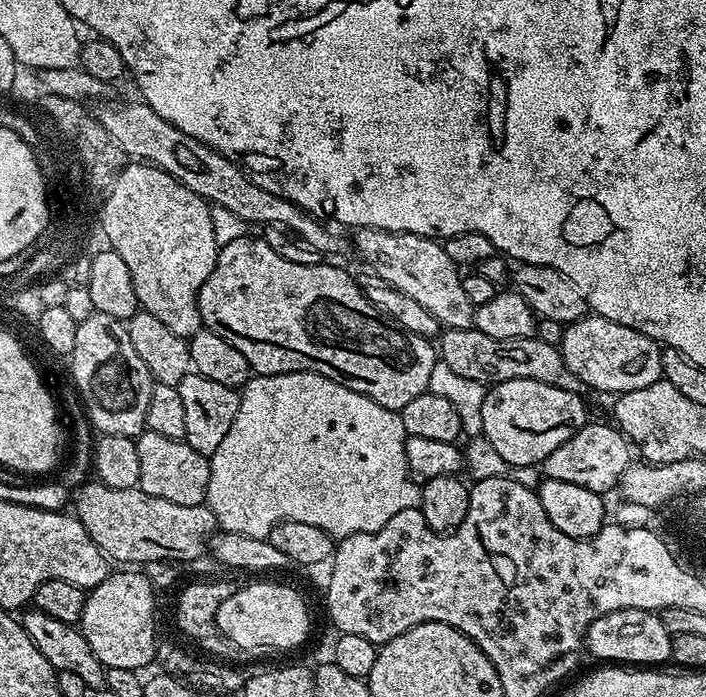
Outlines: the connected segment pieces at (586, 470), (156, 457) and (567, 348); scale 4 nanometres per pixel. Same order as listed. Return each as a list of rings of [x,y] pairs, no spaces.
[[[589,422],[582,430],[578,430],[578,434],[566,438],[566,442],[562,442],[562,446],[554,450],[554,454],[544,459],[543,475],[558,482],[575,482],[577,486],[586,486],[586,490],[601,494],[608,494],[611,488],[613,491],[629,464],[633,463],[634,452],[628,437],[619,428],[608,424]]]
[[[143,431],[135,437],[138,446],[139,488],[154,498],[166,498],[166,502],[178,502],[178,506],[198,506],[208,499],[210,482],[209,457],[198,454],[185,440],[166,438],[163,434]]]
[[[586,314],[567,325],[558,347],[566,366],[570,366],[573,374],[596,392],[619,394],[642,390],[642,386],[654,386],[664,374],[662,348],[657,341],[630,326],[610,322],[610,318],[595,314]]]

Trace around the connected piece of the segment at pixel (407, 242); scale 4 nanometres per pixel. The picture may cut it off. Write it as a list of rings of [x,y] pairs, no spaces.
[[[357,228],[354,252],[369,264],[371,271],[379,276],[389,288],[402,290],[409,298],[414,298],[422,310],[426,310],[444,328],[470,328],[474,325],[476,305],[466,298],[462,290],[462,276],[458,266],[446,254],[439,239],[405,232],[387,232],[377,228]]]

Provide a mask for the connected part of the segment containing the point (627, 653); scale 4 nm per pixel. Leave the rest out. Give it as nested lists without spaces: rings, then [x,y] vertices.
[[[614,610],[590,622],[584,636],[584,646],[587,655],[592,655],[596,662],[611,662],[616,666],[664,666],[672,659],[672,638],[672,633],[666,630],[666,626],[662,626],[657,613],[646,610]]]

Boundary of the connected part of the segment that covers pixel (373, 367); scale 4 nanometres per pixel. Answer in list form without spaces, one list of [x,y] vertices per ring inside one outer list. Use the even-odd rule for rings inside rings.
[[[251,235],[243,236],[217,251],[212,275],[206,278],[196,301],[198,310],[207,321],[207,331],[218,334],[218,338],[225,338],[224,332],[228,332],[228,323],[232,322],[232,332],[236,332],[232,346],[242,351],[242,358],[246,358],[255,375],[317,372],[356,393],[365,393],[372,401],[392,411],[404,409],[412,398],[418,398],[418,394],[428,391],[430,374],[438,361],[437,349],[429,337],[414,334],[390,319],[378,324],[372,318],[372,311],[376,308],[364,297],[355,275],[352,277],[350,273],[327,262],[290,262],[279,256],[271,243],[268,245],[264,240],[252,239]],[[208,292],[212,292],[216,300],[225,296],[228,299],[224,304],[225,309],[220,308],[215,312],[208,308]]]

